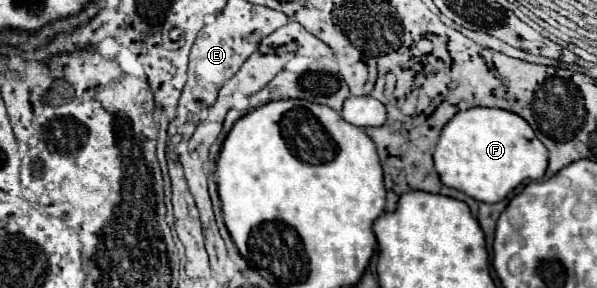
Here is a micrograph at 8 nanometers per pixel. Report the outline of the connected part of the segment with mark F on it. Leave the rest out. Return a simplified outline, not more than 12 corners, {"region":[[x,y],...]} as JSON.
{"region":[[473,107],[435,147],[447,187],[483,203],[541,179],[523,117]]}

